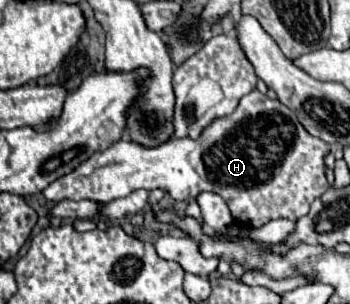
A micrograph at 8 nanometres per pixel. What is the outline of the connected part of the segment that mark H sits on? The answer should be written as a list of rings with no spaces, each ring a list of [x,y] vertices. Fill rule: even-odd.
[[[253,89],[239,101],[237,109],[231,115],[215,119],[209,127],[205,127],[205,131],[197,141],[173,139],[157,147],[143,147],[133,141],[117,141],[107,151],[93,153],[85,163],[81,163],[69,175],[63,175],[57,181],[53,181],[43,191],[43,195],[53,203],[59,203],[63,199],[73,199],[73,201],[93,199],[93,201],[107,203],[113,199],[127,197],[135,189],[149,189],[149,191],[163,189],[175,201],[189,201],[203,191],[213,191],[225,199],[235,223],[247,225],[247,227],[263,227],[273,219],[285,217],[295,221],[307,215],[311,203],[331,187],[329,181],[325,179],[323,157],[327,151],[329,151],[329,145],[309,135],[289,107]]]

